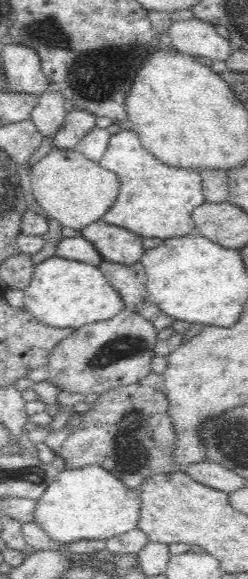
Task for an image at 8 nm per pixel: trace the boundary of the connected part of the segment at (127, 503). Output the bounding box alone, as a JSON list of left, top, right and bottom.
[35,465,141,552]

